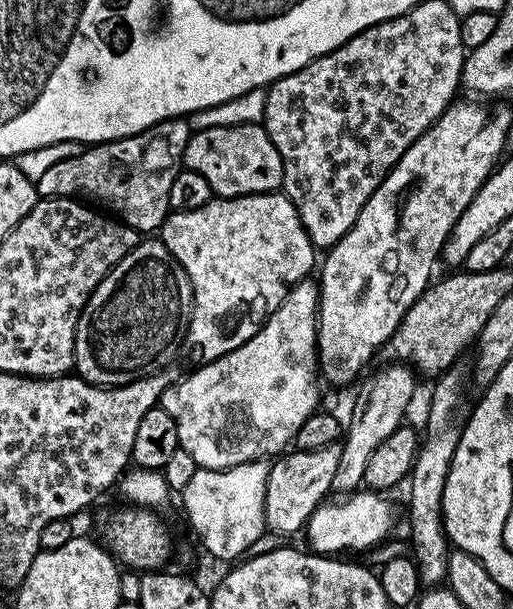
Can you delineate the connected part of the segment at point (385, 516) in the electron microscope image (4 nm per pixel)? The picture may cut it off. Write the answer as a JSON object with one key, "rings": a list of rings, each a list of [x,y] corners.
{"rings":[[[361,488],[345,498],[348,498],[345,502],[321,502],[320,507],[308,517],[306,535],[311,553],[336,556],[344,552],[340,551],[344,549],[368,550],[391,532],[392,506],[384,499],[387,497],[383,493]]]}

